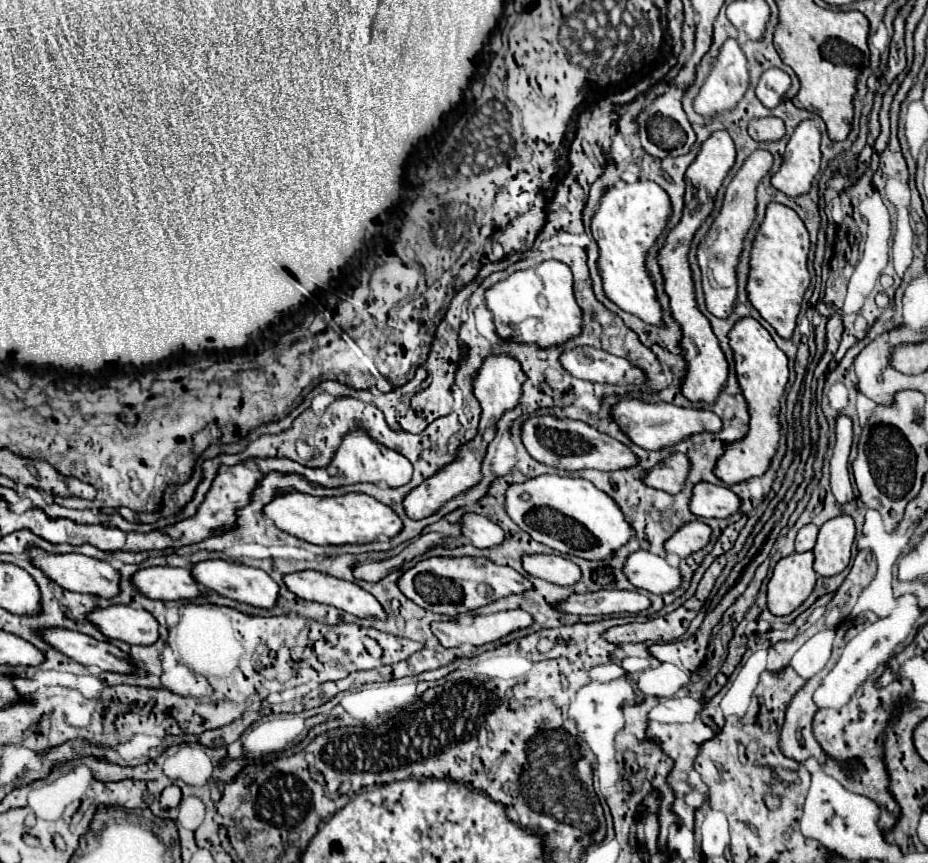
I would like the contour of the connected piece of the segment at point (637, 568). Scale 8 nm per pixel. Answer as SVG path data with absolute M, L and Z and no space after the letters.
M635 551L625 563L627 579L643 591L649 593L673 593L681 585L679 567L669 565L663 557L649 551Z

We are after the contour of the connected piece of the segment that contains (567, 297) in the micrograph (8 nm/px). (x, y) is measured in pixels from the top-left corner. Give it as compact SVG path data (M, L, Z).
M549 259L533 269L517 271L511 277L495 283L485 293L485 299L501 339L549 349L581 335L583 311L575 301L571 269L561 261Z

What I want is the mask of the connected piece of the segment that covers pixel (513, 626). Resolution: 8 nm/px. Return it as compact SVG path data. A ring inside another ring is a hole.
M515 609L515 611L475 617L471 625L461 625L457 621L453 623L439 621L439 623L433 623L431 629L443 647L461 647L461 645L481 647L481 645L499 641L501 637L507 637L517 629L527 629L531 625L533 625L531 615L527 611Z

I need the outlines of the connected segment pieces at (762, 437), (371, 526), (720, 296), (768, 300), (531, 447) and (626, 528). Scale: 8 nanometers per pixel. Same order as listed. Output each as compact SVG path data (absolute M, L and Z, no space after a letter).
M753 317L741 319L731 331L729 331L731 347L735 353L735 365L737 365L737 379L743 389L743 395L749 403L749 433L745 439L739 439L737 443L725 445L725 455L717 461L715 475L725 481L727 485L743 483L753 477L761 477L779 447L781 437L781 423L779 423L779 399L785 393L785 385L789 381L789 359L787 355L777 347L771 333Z
M291 493L273 499L273 503L265 507L265 515L281 531L315 545L363 545L375 541L379 535L393 539L403 529L403 521L391 507L385 507L377 499L361 493L321 499L303 493Z
M757 149L757 151L753 151L753 155L749 155L749 159L743 163L739 173L729 183L721 213L717 215L705 241L697 249L707 309L721 319L727 319L731 315L733 305L737 301L737 263L739 263L739 255L743 251L743 239L757 215L757 197L755 197L757 185L769 173L771 167L773 167L773 155L769 151Z
M769 203L765 221L761 223L761 229L755 235L755 245L751 251L751 273L747 293L751 305L761 313L763 319L767 319L775 327L775 331L783 339L791 339L797 325L797 315L801 311L803 295L811 283L811 275L807 269L809 247L809 233L801 217L781 203Z
M529 417L523 425L523 445L529 455L549 467L565 469L565 471L581 471L581 469L597 469L597 471L617 471L631 469L639 463L637 455L617 439L599 433L595 427L573 421L573 419L557 419L557 417Z
M541 475L511 485L507 491L507 513L535 541L561 555L575 555L587 561L611 559L619 547L635 537L635 531L627 523L619 505L581 477Z

